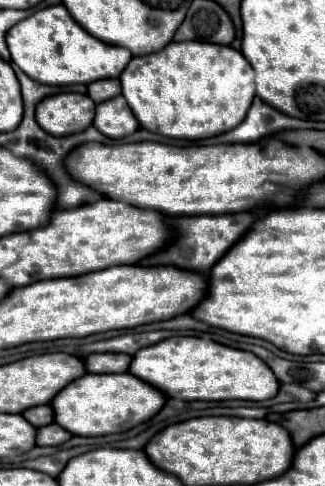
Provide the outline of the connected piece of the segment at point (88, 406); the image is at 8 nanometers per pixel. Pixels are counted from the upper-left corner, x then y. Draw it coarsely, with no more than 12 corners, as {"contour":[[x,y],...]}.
{"contour":[[131,373],[85,375],[53,401],[71,435],[127,431],[165,395]]}

